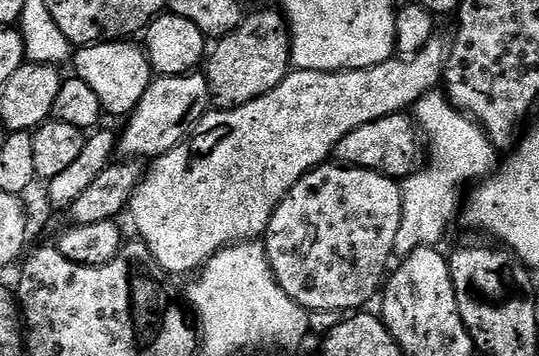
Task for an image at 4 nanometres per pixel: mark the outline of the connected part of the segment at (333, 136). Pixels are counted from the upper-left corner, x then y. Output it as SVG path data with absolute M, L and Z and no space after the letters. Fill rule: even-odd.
M440 34L432 35L416 55L409 55L407 58L393 58L387 60L385 64L359 68L353 72L319 72L318 70L306 70L305 68L292 70L289 71L288 76L281 84L274 86L274 90L270 90L270 94L262 94L262 98L258 98L246 106L205 112L203 118L196 123L196 127L185 136L177 148L172 148L165 156L155 157L151 161L152 169L149 172L147 169L143 173L140 185L134 190L132 201L126 209L127 215L132 215L132 224L136 227L135 235L144 241L144 245L150 250L150 254L158 262L160 269L173 277L180 276L183 272L193 271L192 273L195 273L203 268L210 257L218 254L229 245L259 241L264 233L268 231L270 218L274 218L274 210L278 210L278 206L286 198L286 194L290 194L290 190L294 190L294 186L311 168L319 168L321 164L325 163L335 153L338 142L342 142L342 138L346 138L346 134L350 134L350 130L358 130L358 126L378 122L378 118L403 113L417 104L423 96L427 96L429 92L441 87L450 44L447 39L443 40L440 36Z

